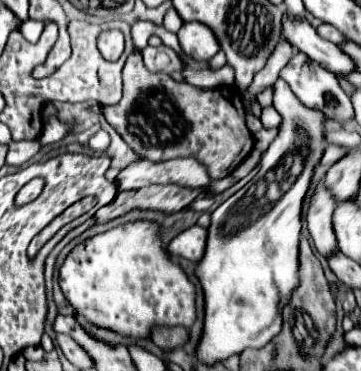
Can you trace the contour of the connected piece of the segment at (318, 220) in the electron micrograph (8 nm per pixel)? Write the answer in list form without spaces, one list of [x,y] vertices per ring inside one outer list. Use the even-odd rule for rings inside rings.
[[[317,184],[309,190],[309,198],[305,204],[305,222],[309,236],[315,248],[327,256],[337,250],[335,246],[335,232],[331,230],[331,210],[335,208],[335,198],[331,192]]]

